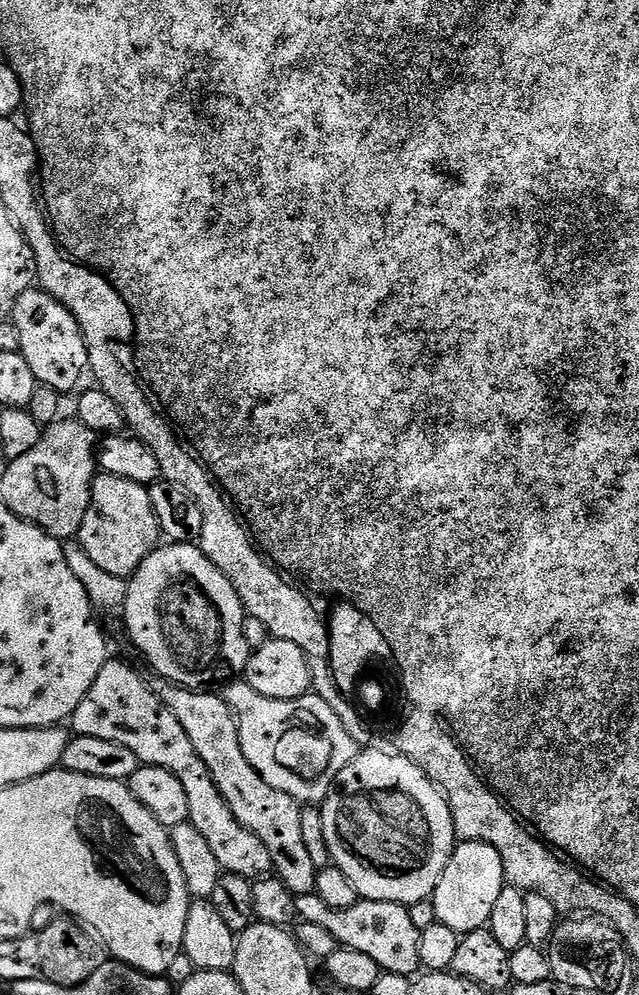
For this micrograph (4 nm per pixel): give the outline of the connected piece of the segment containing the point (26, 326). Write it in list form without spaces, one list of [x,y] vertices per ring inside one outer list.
[[[33,286],[18,298],[11,323],[18,326],[20,353],[26,362],[30,362],[30,370],[34,370],[37,381],[45,388],[68,394],[88,368],[88,347],[74,314],[61,300],[56,300],[43,288]]]

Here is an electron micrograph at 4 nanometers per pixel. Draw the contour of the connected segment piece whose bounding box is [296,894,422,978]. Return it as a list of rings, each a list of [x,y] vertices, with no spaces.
[[[318,895],[297,896],[296,910],[303,922],[314,922],[314,926],[323,926],[330,930],[341,946],[350,950],[359,950],[361,954],[370,954],[378,962],[381,970],[402,974],[409,978],[421,971],[420,933],[412,923],[409,909],[402,904],[382,902],[381,900],[361,900],[346,910],[334,910],[326,906]]]

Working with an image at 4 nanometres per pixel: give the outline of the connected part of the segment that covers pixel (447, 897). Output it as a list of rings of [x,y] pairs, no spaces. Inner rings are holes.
[[[483,840],[457,843],[452,849],[450,862],[430,897],[437,921],[461,934],[485,927],[494,911],[494,902],[498,902],[498,894],[502,894],[504,887],[506,881],[502,858],[498,850],[494,850],[494,846],[485,844]]]

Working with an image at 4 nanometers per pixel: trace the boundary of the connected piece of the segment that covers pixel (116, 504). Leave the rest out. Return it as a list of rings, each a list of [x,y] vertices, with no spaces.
[[[107,474],[97,475],[92,481],[92,497],[78,533],[78,543],[86,550],[86,554],[90,554],[90,558],[98,566],[102,566],[102,570],[106,570],[108,574],[130,578],[136,573],[138,566],[142,566],[145,558],[161,543],[161,540],[160,523],[154,514],[148,488],[138,482],[130,482],[126,478]]]

